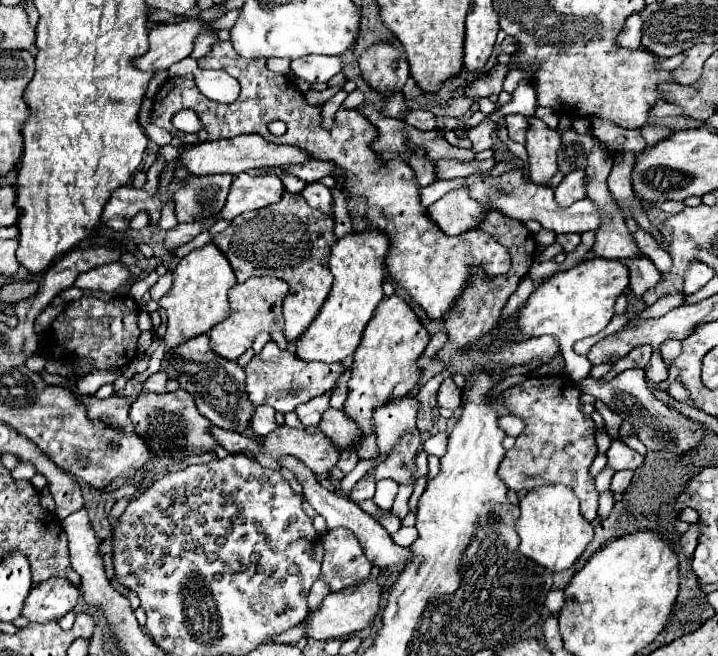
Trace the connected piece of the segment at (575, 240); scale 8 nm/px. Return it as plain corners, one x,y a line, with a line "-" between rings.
558,235
558,237
556,237
556,243
562,245
562,249
564,249
566,253
570,253
570,251
574,251
574,249
578,247
580,235

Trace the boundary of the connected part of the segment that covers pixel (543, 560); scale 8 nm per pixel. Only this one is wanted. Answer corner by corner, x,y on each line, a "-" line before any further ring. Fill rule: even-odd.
546,485
546,487
540,487
540,489
528,491
528,495
524,499
520,499
520,517
516,521
516,533
520,537
518,551
522,555
526,555
534,563
550,569
552,573
558,573
558,571
566,571
568,567
572,567
572,563
584,553
586,545
594,537
594,527
592,527
590,521
586,521
580,515
578,499
568,487
564,487
564,485

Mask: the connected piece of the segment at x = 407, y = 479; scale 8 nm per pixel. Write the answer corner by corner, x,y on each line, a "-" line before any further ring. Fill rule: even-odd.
416,431
414,435
404,435
402,445
396,447
394,453
388,455
384,463
374,465
366,475
374,475
376,481
382,479
394,479
398,485
416,485
418,479
414,479
416,473
416,455
420,449
420,433

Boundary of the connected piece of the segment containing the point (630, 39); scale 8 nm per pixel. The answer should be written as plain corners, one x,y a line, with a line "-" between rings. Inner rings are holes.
636,11
626,19
624,29
618,35
618,45
620,47
640,47
640,39
642,39
642,19
640,19
640,11

